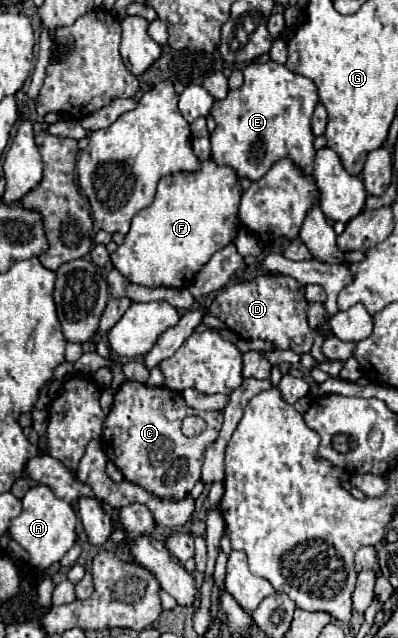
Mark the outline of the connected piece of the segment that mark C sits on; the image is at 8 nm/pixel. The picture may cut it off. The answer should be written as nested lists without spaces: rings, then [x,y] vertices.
[[[125,381],[115,393],[115,403],[105,419],[101,447],[107,459],[119,467],[127,481],[141,485],[161,499],[183,499],[199,481],[203,463],[201,437],[189,439],[181,433],[181,419],[187,415],[199,415],[205,419],[207,427],[211,427],[211,443],[217,439],[223,425],[221,411],[197,411],[191,409],[177,391]]]

